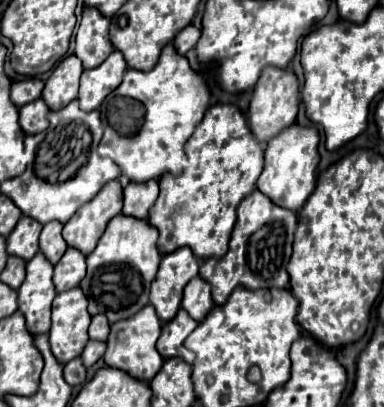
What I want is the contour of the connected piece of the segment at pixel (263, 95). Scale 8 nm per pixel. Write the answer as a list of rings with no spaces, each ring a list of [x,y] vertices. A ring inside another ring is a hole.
[[[267,66],[261,72],[261,78],[259,78],[259,82],[253,90],[253,98],[251,98],[251,104],[249,104],[249,128],[251,128],[253,136],[259,142],[269,142],[283,128],[291,126],[295,122],[297,110],[299,110],[299,82],[297,82],[297,76],[291,70]]]

